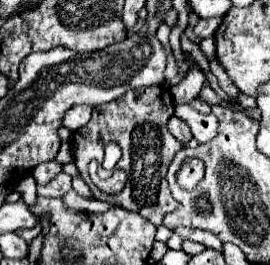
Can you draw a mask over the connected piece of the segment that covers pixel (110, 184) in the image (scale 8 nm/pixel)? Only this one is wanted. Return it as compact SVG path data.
M91 162L88 166L89 176L91 176L93 184L95 184L101 192L105 192L105 194L119 194L119 192L121 192L121 190L125 187L127 172L123 172L123 170L115 170L115 173L111 176L111 178L101 180L97 173L97 167L97 162Z

